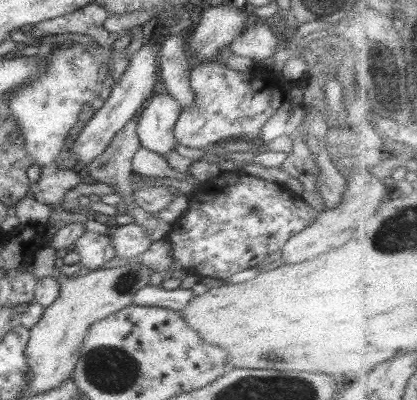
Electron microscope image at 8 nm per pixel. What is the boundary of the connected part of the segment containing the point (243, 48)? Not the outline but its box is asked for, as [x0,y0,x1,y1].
[228,24,278,65]

